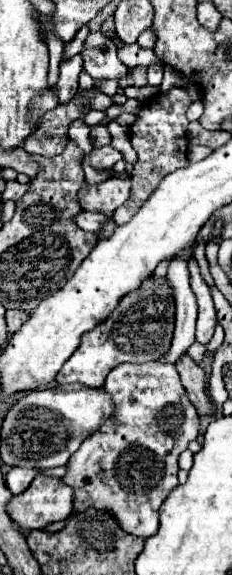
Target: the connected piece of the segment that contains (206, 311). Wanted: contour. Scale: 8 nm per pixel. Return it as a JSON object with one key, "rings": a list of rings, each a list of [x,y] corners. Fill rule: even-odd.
{"rings":[[[194,258],[188,262],[188,268],[190,268],[190,284],[192,284],[192,290],[194,290],[196,300],[198,300],[196,340],[206,346],[206,344],[212,340],[212,334],[214,334],[216,310],[214,310],[214,304],[212,304],[212,296],[210,296],[208,284],[202,280],[200,268],[198,268],[198,264],[196,264]]]}

